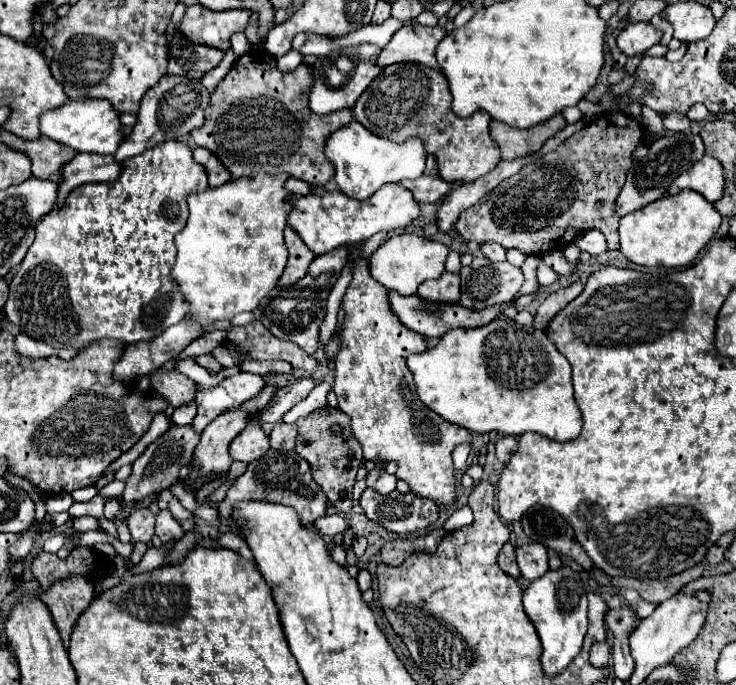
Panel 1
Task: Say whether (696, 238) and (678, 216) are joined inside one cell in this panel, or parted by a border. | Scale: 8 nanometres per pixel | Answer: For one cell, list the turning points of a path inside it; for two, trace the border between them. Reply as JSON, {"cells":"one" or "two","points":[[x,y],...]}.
{"cells":"one","points":[[688,228]]}

